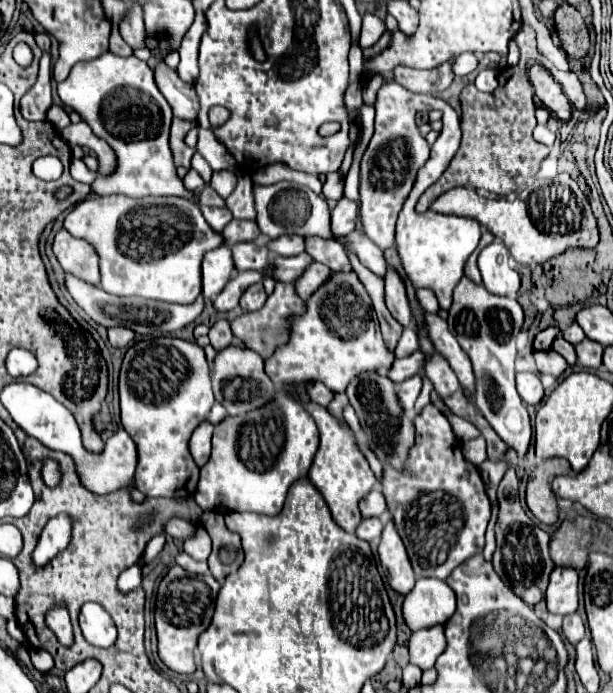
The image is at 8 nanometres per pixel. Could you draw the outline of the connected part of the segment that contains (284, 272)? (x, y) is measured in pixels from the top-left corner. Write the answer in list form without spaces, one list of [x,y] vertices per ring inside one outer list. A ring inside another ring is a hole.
[[[306,252],[300,254],[300,256],[292,256],[292,258],[276,256],[272,264],[274,264],[276,280],[280,280],[280,282],[296,282],[304,274],[304,268],[308,268],[308,264],[312,264],[312,256],[308,256]]]

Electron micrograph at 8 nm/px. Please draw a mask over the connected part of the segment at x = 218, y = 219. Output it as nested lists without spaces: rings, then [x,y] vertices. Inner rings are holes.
[[[200,206],[206,222],[216,230],[222,232],[222,228],[232,220],[232,214],[226,208],[212,208],[212,206]]]

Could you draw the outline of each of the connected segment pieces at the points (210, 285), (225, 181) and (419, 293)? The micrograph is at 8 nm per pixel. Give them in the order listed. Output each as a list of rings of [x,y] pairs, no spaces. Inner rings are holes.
[[[228,246],[208,252],[202,262],[202,294],[206,298],[216,298],[234,274],[236,266],[232,264],[232,252]]]
[[[228,170],[212,172],[210,186],[212,186],[222,198],[228,198],[228,194],[232,194],[232,190],[234,190],[234,186],[236,186],[236,174],[234,174],[234,172],[228,172]]]
[[[418,288],[416,290],[416,298],[420,300],[420,304],[422,304],[422,308],[426,308],[428,312],[432,312],[432,314],[436,314],[438,312],[438,300],[436,300],[436,296],[434,296],[434,292],[432,290],[428,290],[428,288]]]

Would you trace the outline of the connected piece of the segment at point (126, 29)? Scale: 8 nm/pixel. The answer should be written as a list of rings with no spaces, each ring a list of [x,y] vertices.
[[[130,4],[130,10],[126,12],[122,24],[120,24],[120,36],[130,44],[134,50],[146,48],[146,32],[144,32],[144,20],[142,20],[142,8],[138,4]]]

